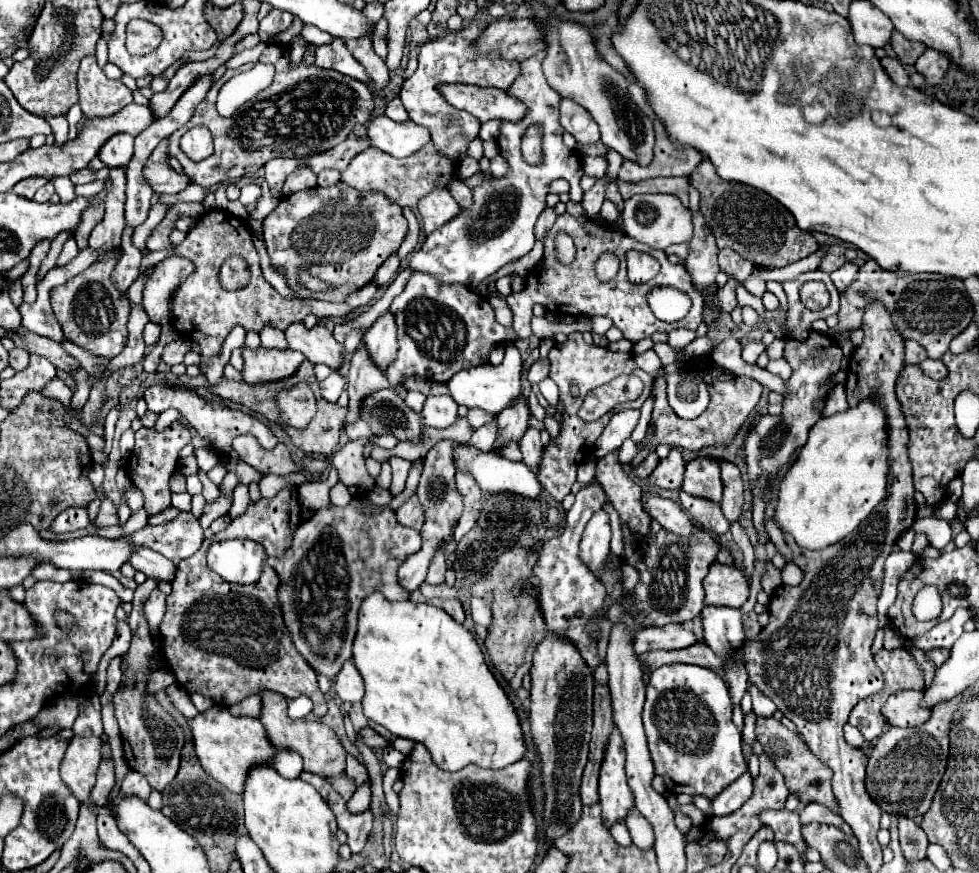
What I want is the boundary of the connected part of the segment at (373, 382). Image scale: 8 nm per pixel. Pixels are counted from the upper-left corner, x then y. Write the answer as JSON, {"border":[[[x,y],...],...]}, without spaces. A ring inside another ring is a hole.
{"border":[[[362,342],[362,346],[354,352],[354,358],[350,364],[350,374],[348,374],[350,404],[348,404],[346,426],[354,424],[360,418],[362,400],[366,400],[366,396],[370,396],[382,388],[390,388],[390,384],[388,384],[386,376],[382,376],[382,372],[378,372],[378,368],[372,364],[370,354]]]}

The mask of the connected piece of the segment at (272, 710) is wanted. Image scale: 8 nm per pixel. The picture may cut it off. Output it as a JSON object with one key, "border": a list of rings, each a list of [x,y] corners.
{"border":[[[264,692],[262,694],[262,714],[260,714],[260,722],[264,724],[270,742],[278,748],[278,750],[292,750],[298,752],[304,758],[304,770],[312,772],[312,774],[320,774],[324,778],[330,780],[330,784],[334,784],[334,788],[344,796],[350,798],[356,790],[354,780],[350,780],[346,776],[346,750],[340,742],[340,738],[334,734],[332,728],[328,728],[322,722],[316,720],[290,720],[286,714],[288,708],[288,700],[276,692]]]}

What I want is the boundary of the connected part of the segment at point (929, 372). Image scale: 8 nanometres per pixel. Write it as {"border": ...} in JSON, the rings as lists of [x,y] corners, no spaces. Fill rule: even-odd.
{"border":[[[928,358],[928,360],[920,362],[918,366],[920,366],[922,372],[924,372],[926,376],[930,376],[932,380],[942,380],[942,378],[946,378],[946,366],[942,364],[942,360],[932,360],[932,358]]]}

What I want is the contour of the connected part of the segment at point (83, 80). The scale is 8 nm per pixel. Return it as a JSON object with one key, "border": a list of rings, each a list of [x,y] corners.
{"border":[[[86,56],[80,62],[80,70],[76,74],[79,105],[86,118],[104,118],[120,112],[124,106],[132,102],[132,92],[120,82],[120,80],[110,80],[102,68],[96,62],[96,56]]]}

